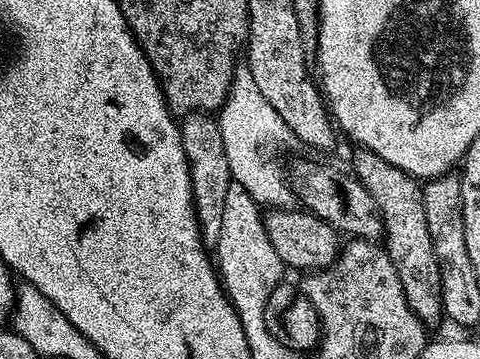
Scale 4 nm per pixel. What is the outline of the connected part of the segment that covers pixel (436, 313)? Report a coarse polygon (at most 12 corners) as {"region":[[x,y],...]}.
{"region":[[358,148],[352,176],[381,212],[383,248],[426,326],[439,263],[418,178]]}

